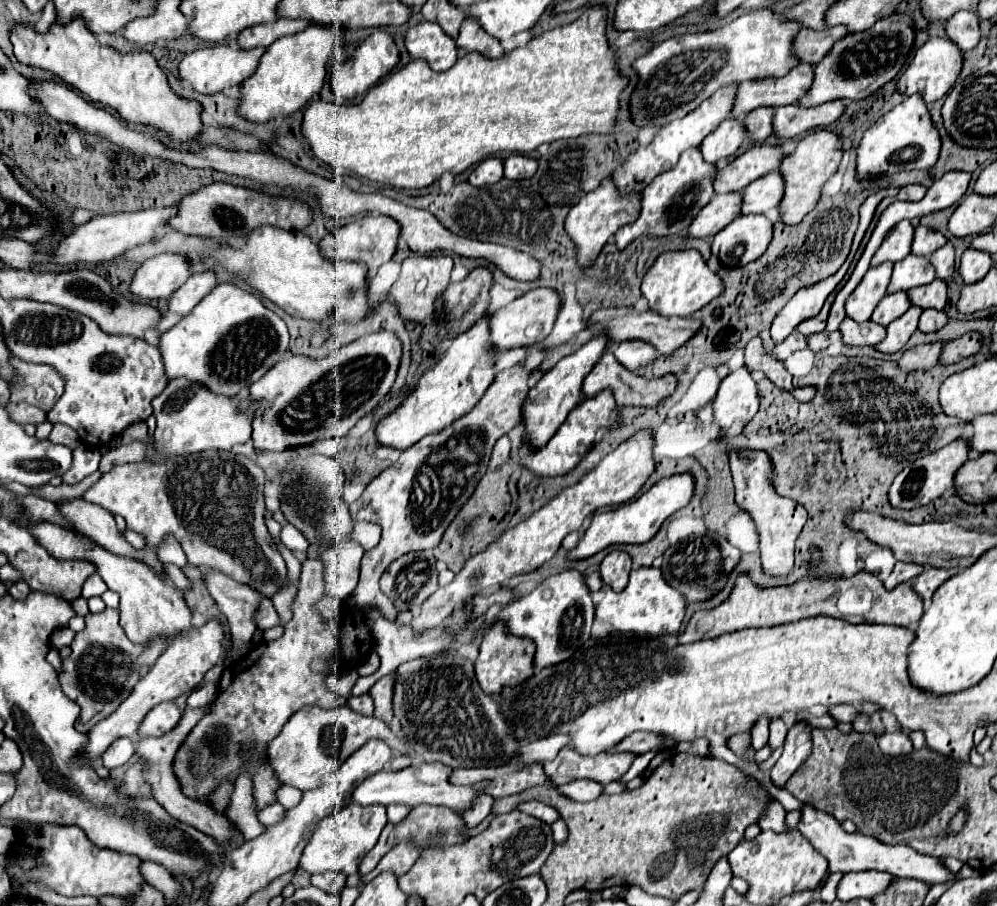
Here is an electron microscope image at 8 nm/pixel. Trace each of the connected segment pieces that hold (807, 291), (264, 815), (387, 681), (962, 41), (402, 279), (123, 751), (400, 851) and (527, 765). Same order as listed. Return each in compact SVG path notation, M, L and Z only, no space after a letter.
M844 263L842 269L838 269L838 273L822 279L822 283L816 283L814 287L802 287L802 291L798 291L794 299L790 299L790 303L786 303L786 307L772 321L770 333L774 343L784 341L798 327L798 323L814 317L822 309L828 295L842 281L846 271L848 271L848 263Z
M278 801L270 803L270 805L266 805L264 809L258 811L258 821L264 827L270 827L270 825L274 825L274 823L278 823L282 819L282 811L284 811L284 807Z
M388 673L386 677L382 677L380 681L376 681L376 685L370 689L370 695L374 699L374 715L378 719L384 719L384 723L390 723L394 717L394 709L392 709L392 693L394 693L394 679L396 673Z
M958 11L946 21L948 39L952 39L962 51L970 51L980 41L980 19L976 11Z
M434 253L434 255L414 255L406 257L402 261L402 271L396 283L390 289L390 295L400 307L400 315L410 321L422 323L428 315L434 313L434 301L436 297L448 287L450 281L450 271L452 271L452 257Z
M122 737L102 755L102 765L106 765L108 769L116 769L116 767L128 763L132 755L134 755L134 741Z
M398 843L394 849L390 849L382 857L372 872L360 875L360 881L362 881L362 885L366 885L366 883L370 883L372 879L384 871L390 871L396 877L400 877L400 875L404 875L416 863L416 859L418 859L418 847L414 847L410 843Z
M550 735L546 739L540 741L532 741L532 743L520 743L520 749L514 753L514 757L500 765L500 767L474 767L474 769L454 769L450 775L450 781L454 785L470 785L470 783L478 783L482 779L490 779L490 785L486 787L486 793L492 797L508 797L514 793L520 793L524 789L536 787L536 785L546 785L546 787L554 787L554 783L550 783L550 779L546 779L544 773L544 761L550 761L558 755L558 751L568 745L568 735Z

